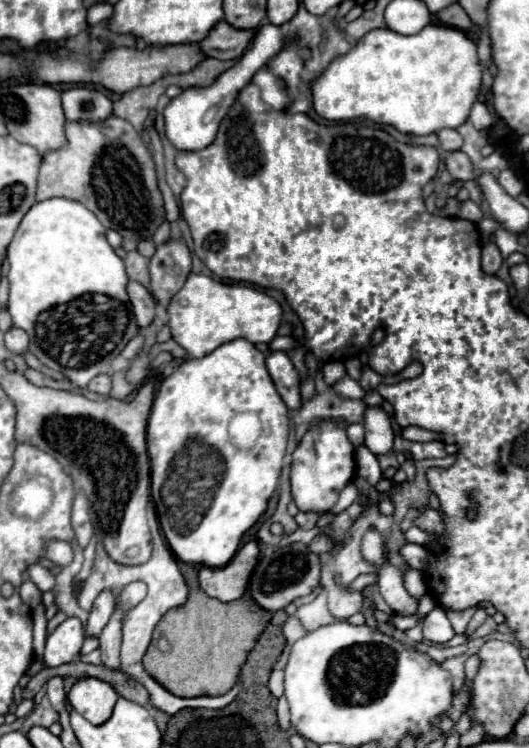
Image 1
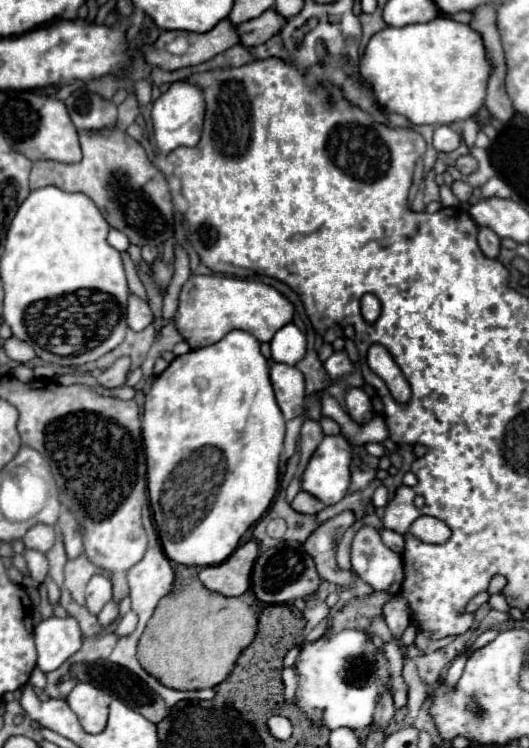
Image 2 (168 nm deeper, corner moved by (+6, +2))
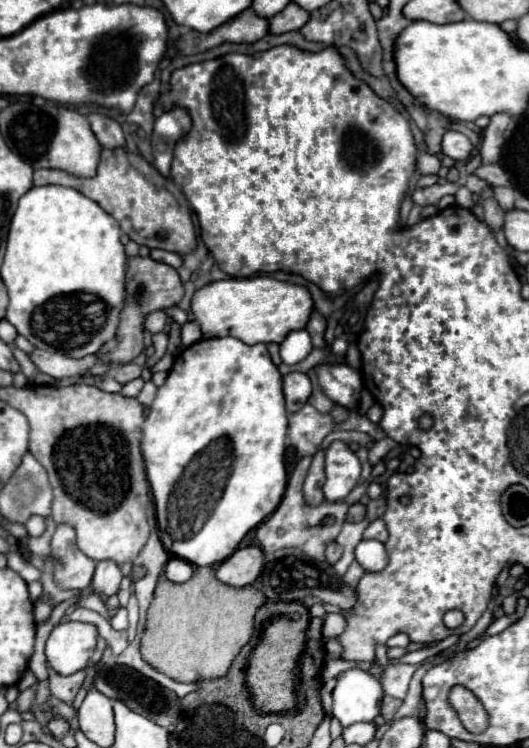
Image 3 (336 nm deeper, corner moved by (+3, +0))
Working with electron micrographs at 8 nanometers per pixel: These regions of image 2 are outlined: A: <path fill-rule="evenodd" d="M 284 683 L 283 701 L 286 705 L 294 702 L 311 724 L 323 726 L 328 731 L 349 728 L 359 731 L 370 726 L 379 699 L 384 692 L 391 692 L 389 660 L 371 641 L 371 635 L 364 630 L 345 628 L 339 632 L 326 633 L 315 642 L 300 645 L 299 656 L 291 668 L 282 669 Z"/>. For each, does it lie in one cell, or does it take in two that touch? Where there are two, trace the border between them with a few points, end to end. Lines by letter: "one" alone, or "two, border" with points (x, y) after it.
A: two, border (292, 666), (297, 685), (293, 701)

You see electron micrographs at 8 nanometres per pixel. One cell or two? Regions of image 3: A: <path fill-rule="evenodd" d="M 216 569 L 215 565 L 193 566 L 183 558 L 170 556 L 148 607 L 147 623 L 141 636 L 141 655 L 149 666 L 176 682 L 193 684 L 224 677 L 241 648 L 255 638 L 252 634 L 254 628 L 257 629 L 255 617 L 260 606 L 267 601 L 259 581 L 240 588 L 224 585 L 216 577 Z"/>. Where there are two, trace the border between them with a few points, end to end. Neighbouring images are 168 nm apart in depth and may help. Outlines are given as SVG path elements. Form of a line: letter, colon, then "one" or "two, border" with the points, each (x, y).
A: two, border (194, 566), (191, 575), (182, 582), (172, 581), (162, 575)

